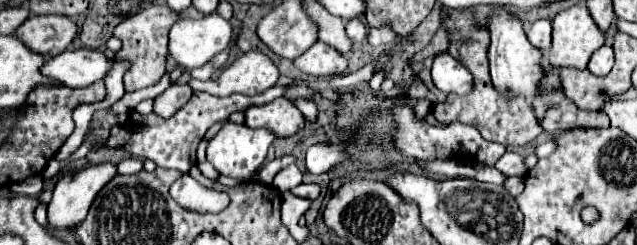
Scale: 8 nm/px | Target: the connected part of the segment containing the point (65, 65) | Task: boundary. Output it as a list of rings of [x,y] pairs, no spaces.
[[[66,49],[46,59],[42,73],[66,87],[88,87],[104,79],[112,69],[112,61],[96,49]]]

